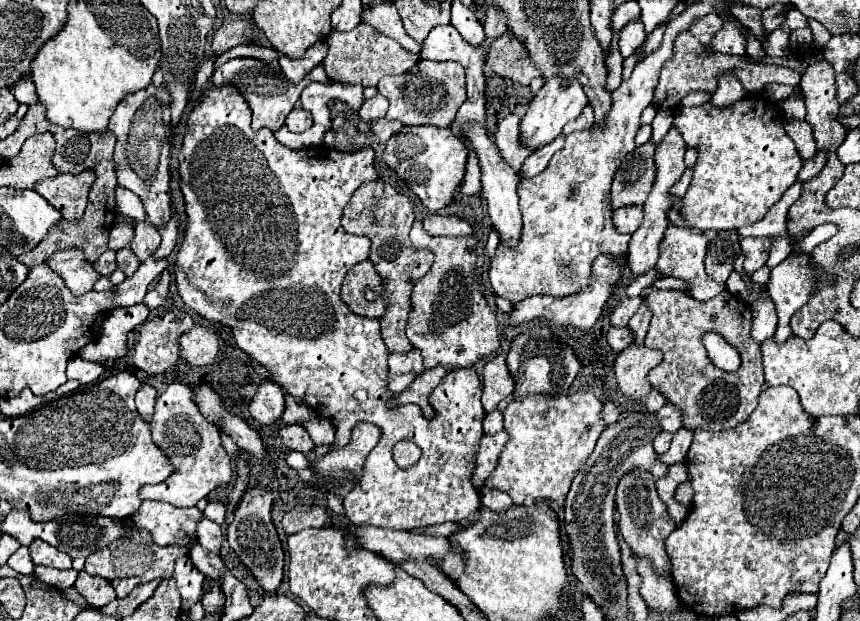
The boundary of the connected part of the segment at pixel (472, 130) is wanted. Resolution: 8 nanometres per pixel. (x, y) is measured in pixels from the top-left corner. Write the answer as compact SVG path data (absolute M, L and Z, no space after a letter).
M468 123L468 127L464 127L464 135L470 139L470 143L472 143L472 147L474 147L474 151L478 153L478 159L480 159L482 195L488 201L488 213L490 213L492 227L498 231L498 235L500 235L500 239L506 247L516 247L520 243L520 235L522 235L522 215L520 215L520 203L518 203L518 193L516 193L520 177L500 157L498 147L490 141L484 127L480 127L478 123Z

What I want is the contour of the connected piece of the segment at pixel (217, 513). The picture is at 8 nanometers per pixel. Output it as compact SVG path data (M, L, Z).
M210 501L203 513L215 523L221 525L225 521L226 507L220 501Z

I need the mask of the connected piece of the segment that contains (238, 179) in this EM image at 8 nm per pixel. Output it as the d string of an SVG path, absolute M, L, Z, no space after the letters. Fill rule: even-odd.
M212 87L204 93L204 97L196 103L194 111L190 113L188 121L186 121L186 133L184 133L184 143L178 155L180 161L180 189L184 193L186 199L186 213L188 213L188 225L186 225L186 237L182 241L182 245L178 247L178 255L176 255L176 263L172 267L174 275L176 275L176 285L178 285L178 293L182 297L182 301L196 311L198 315L202 315L204 319L212 321L212 323L222 323L228 325L234 333L234 339L238 343L238 347L242 351L246 351L252 359L256 359L260 365L268 367L268 371L272 373L272 379L284 387L284 391L288 391L288 395L292 395L296 401L306 403L318 417L326 417L332 421L332 425L336 427L336 439L334 439L334 447L340 449L344 445L348 445L348 437L350 431L354 427L354 423L358 421L372 421L378 423L382 429L382 439L380 443L370 451L370 455L366 457L366 469L364 475L358 483L356 489L352 489L346 497L344 497L344 509L346 509L346 517L354 525L374 525L374 527L388 527L388 529L400 529L410 531L418 529L418 527L428 527L432 523L444 523L444 521L462 521L462 519L472 519L480 507L480 495L478 489L472 485L472 471L476 467L476 453L480 447L480 439L484 435L482 431L482 419L484 419L484 409L482 409L481 396L482 387L478 381L478 375L472 367L464 367L464 369L456 369L452 373L448 373L442 383L432 391L432 395L428 397L430 405L438 411L438 415L428 421L422 417L422 409L418 405L406 403L406 405L398 405L398 407L388 407L388 401L392 401L394 393L388 389L388 349L382 341L380 335L380 319L376 317L362 317L356 315L348 309L348 305L342 301L340 297L340 287L348 275L348 271L362 263L364 259L368 259L370 255L370 247L372 241L368 237L362 235L348 235L342 227L342 213L344 207L348 205L348 201L352 199L354 191L368 181L376 181L376 169L374 169L374 149L366 147L360 151L352 151L352 153L342 153L338 149L330 149L330 147L312 147L312 149L302 149L302 151L294 151L284 147L280 141L276 141L274 133L270 129L260 129L260 131L252 131L250 129L250 118L252 111L248 103L244 101L244 97L234 89L234 87ZM398 441L412 441L422 449L422 457L418 461L416 467L402 470L396 461L392 459L392 449Z

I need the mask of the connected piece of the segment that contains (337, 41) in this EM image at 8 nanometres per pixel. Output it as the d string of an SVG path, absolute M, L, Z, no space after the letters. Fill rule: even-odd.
M364 23L356 25L352 31L346 31L346 33L332 31L326 41L330 45L330 51L322 65L334 81L342 81L342 83L360 83L364 87L376 87L376 83L382 77L402 75L418 63L416 53L404 51L400 43L388 39L386 35L378 33L374 27L368 27Z

